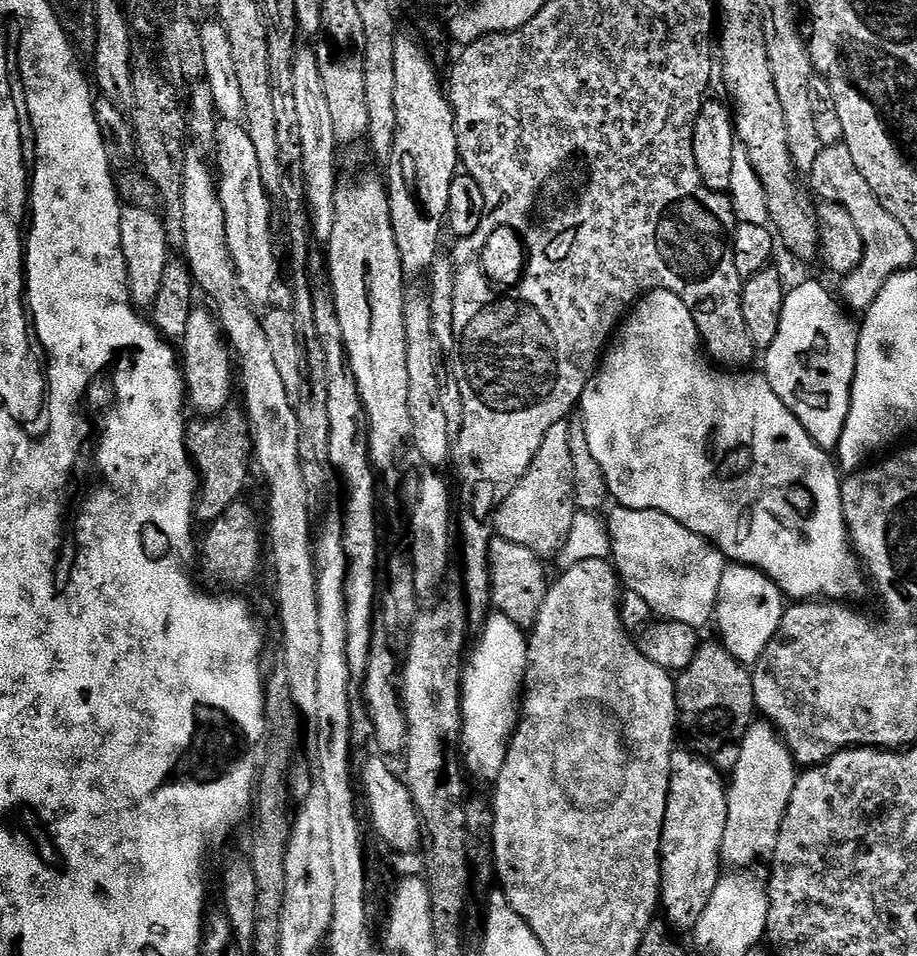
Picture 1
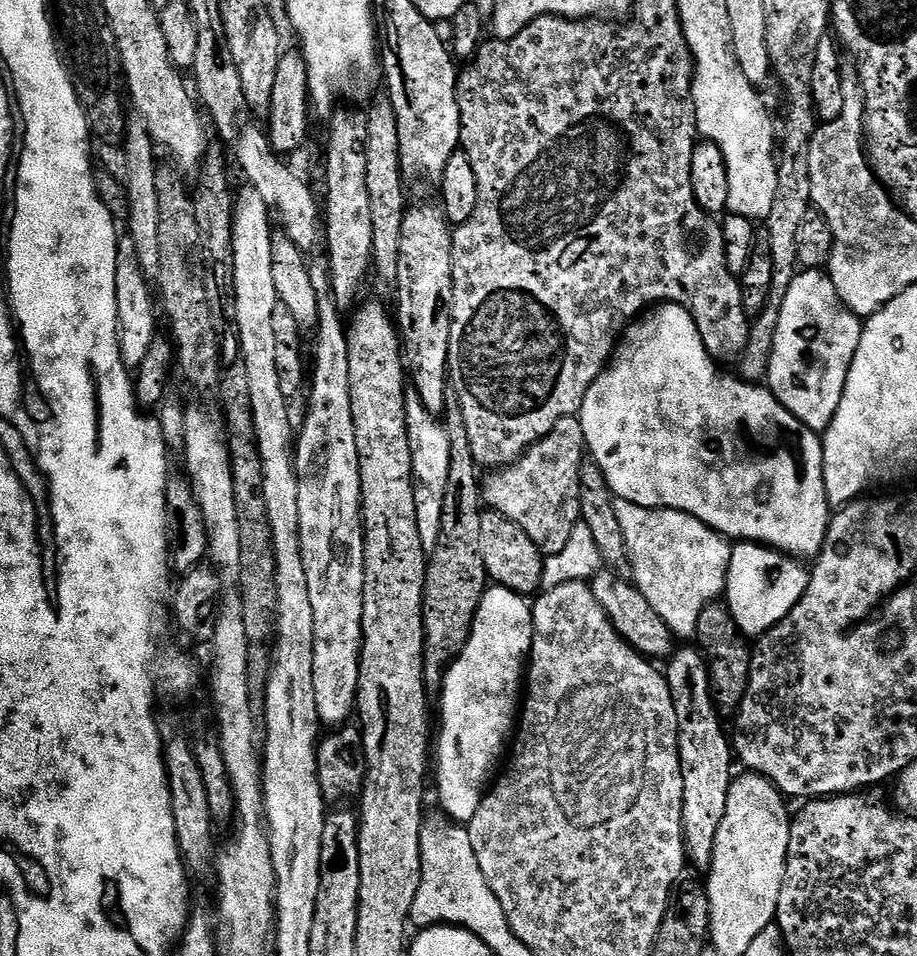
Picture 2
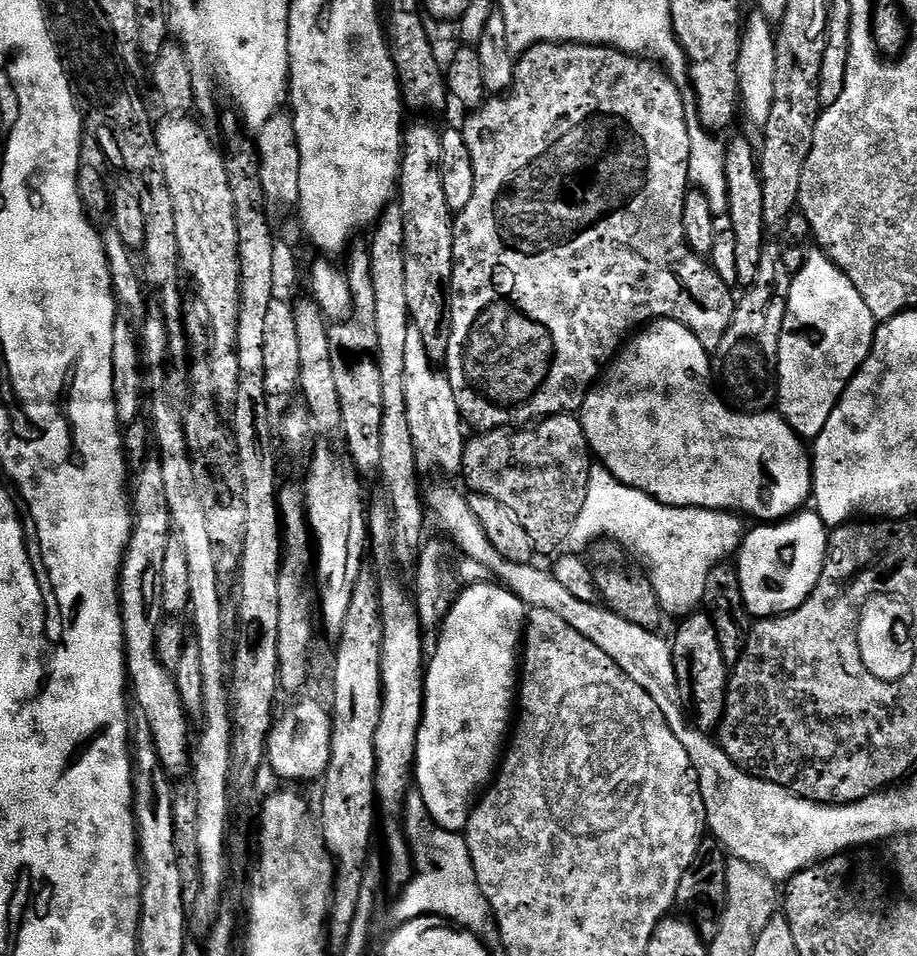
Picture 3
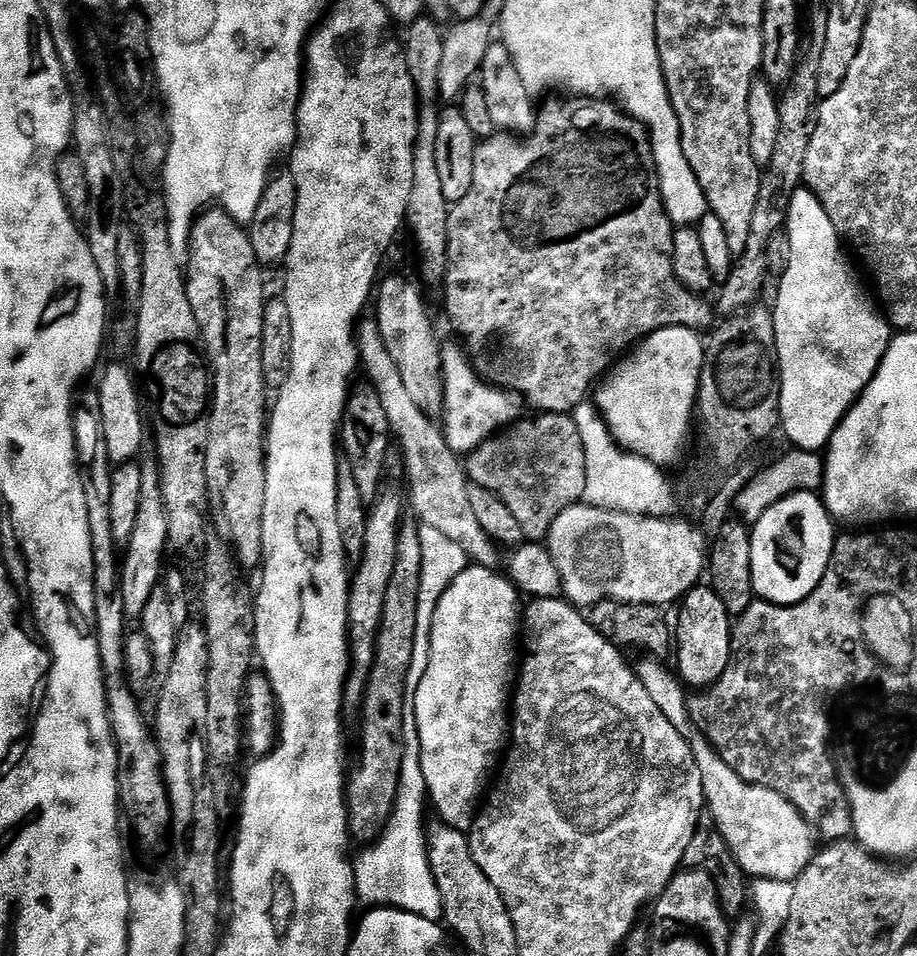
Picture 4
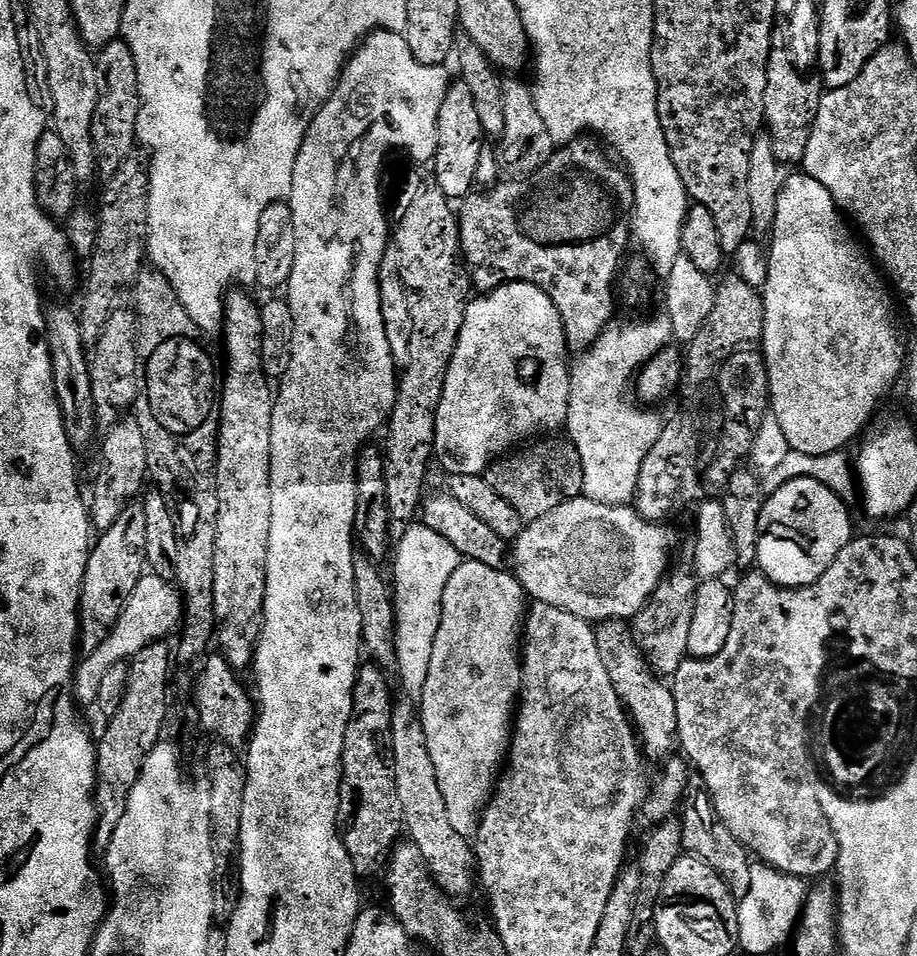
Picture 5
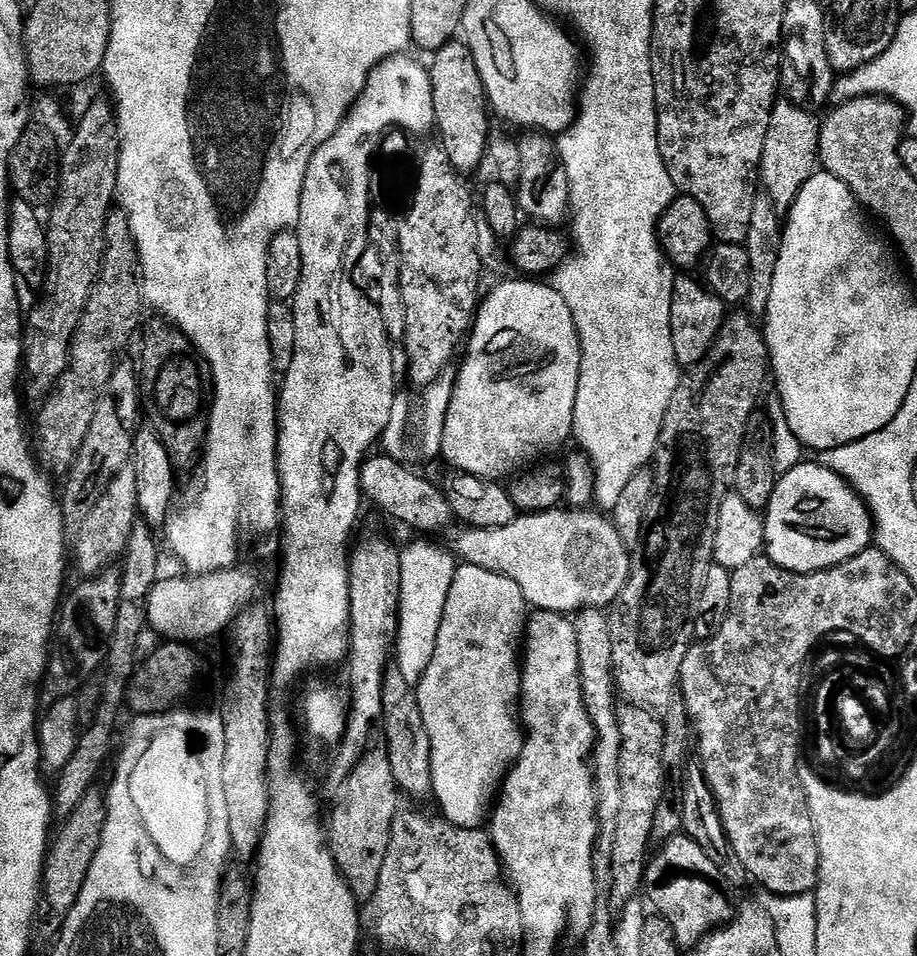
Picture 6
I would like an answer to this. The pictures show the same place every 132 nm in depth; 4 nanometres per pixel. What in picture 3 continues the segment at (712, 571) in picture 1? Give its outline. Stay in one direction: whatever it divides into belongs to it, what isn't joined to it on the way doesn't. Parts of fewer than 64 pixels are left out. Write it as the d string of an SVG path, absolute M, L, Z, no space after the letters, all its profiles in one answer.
M594 466L588 472L586 502L582 502L578 518L574 518L570 544L571 547L576 547L573 549L584 550L580 548L586 547L592 536L609 536L622 547L629 548L649 568L646 579L654 586L654 594L658 594L665 613L669 617L680 618L691 613L703 601L710 570L717 568L725 558L735 557L739 553L746 535L743 523L745 521L735 512L711 512L705 508L675 508L659 504L650 494L618 482L618 478L610 474L610 470L603 466Z

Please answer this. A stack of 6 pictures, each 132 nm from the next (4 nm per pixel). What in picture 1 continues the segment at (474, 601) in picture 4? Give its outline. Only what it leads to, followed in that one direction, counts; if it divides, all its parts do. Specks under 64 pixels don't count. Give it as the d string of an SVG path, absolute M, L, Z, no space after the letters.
M499 614L489 615L482 625L482 631L484 633L481 634L476 649L475 644L471 649L464 669L464 690L460 693L464 725L460 731L458 747L462 753L463 767L471 775L473 772L480 780L495 782L506 762L508 742L515 736L516 726L522 715L522 689L524 675L528 669L528 636L525 629L519 628L517 624L510 622L510 618Z

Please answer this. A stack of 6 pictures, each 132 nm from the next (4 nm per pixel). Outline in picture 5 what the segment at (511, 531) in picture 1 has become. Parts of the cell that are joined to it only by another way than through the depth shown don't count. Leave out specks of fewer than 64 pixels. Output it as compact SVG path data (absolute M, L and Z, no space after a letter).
M540 438L511 454L505 454L493 460L491 466L482 474L484 480L490 482L491 488L497 494L502 494L502 498L506 498L506 502L510 502L510 506L514 506L514 510L518 510L518 514L522 514L522 518L526 522L541 520L546 514L550 514L550 510L558 510L558 506L562 506L562 502L581 499L584 490L582 458L578 458L578 450L567 438L552 439L556 438Z

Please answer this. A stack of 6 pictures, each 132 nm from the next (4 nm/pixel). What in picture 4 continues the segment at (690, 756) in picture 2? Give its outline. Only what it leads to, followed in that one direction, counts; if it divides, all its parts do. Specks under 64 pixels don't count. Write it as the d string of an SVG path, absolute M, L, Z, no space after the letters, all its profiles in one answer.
M710 586L689 590L682 597L679 608L680 617L674 620L675 671L689 689L707 690L720 681L732 657L733 617L729 616L722 598L718 598Z

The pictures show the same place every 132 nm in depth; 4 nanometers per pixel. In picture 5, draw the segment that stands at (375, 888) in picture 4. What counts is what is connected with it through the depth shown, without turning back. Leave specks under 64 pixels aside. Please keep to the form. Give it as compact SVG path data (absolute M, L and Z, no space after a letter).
M417 522L411 524L406 534L397 541L393 562L396 674L400 678L403 695L413 702L418 702L424 693L427 675L430 674L431 655L438 626L441 624L442 598L445 596L446 583L462 563L462 558L446 538L422 522Z

